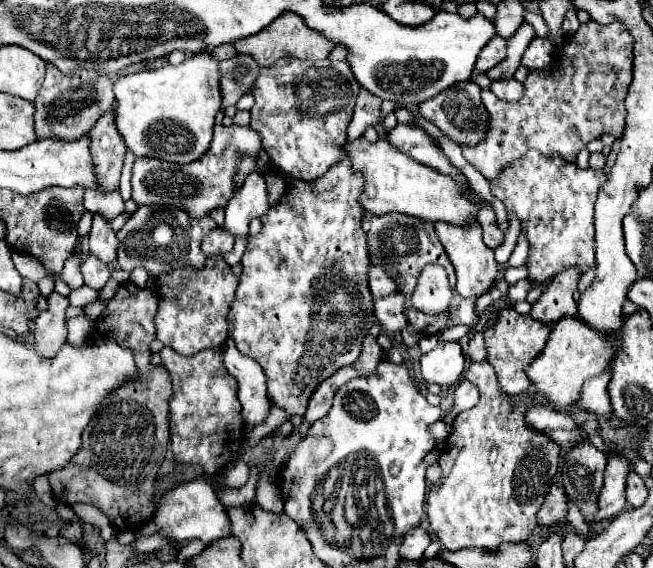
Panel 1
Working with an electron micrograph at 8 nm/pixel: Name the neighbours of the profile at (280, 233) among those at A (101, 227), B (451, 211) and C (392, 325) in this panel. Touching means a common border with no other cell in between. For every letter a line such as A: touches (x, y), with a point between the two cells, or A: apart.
A: apart
B: touches (363, 181)
C: touches (373, 311)

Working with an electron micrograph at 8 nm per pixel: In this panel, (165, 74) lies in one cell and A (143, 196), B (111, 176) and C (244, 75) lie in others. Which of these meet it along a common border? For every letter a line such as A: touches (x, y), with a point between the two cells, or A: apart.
A: touches (186, 162)
B: touches (118, 129)
C: touches (219, 84)

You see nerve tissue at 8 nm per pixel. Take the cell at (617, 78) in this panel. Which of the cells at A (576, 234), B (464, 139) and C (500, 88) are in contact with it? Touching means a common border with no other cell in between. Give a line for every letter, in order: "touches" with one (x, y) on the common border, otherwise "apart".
A: touches (540, 153)
B: touches (488, 124)
C: touches (505, 99)

